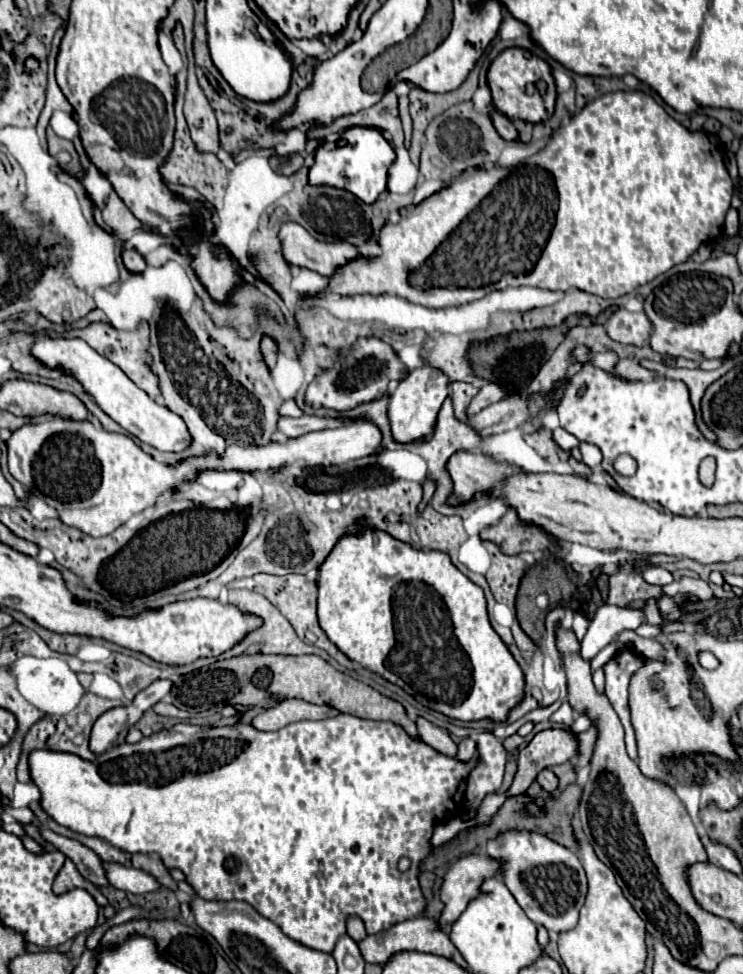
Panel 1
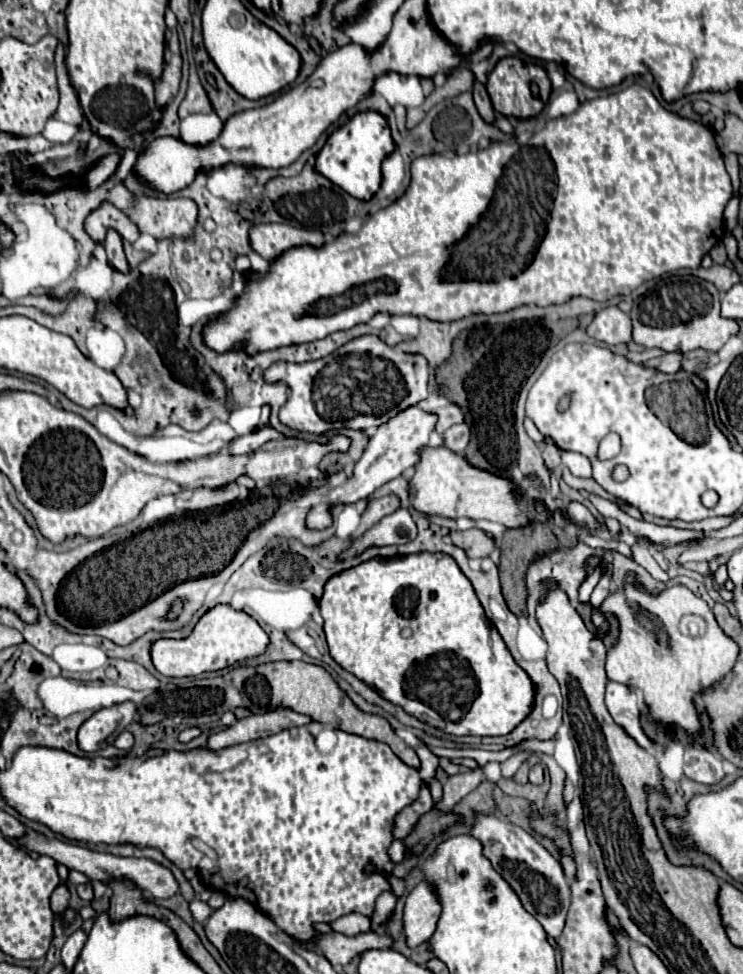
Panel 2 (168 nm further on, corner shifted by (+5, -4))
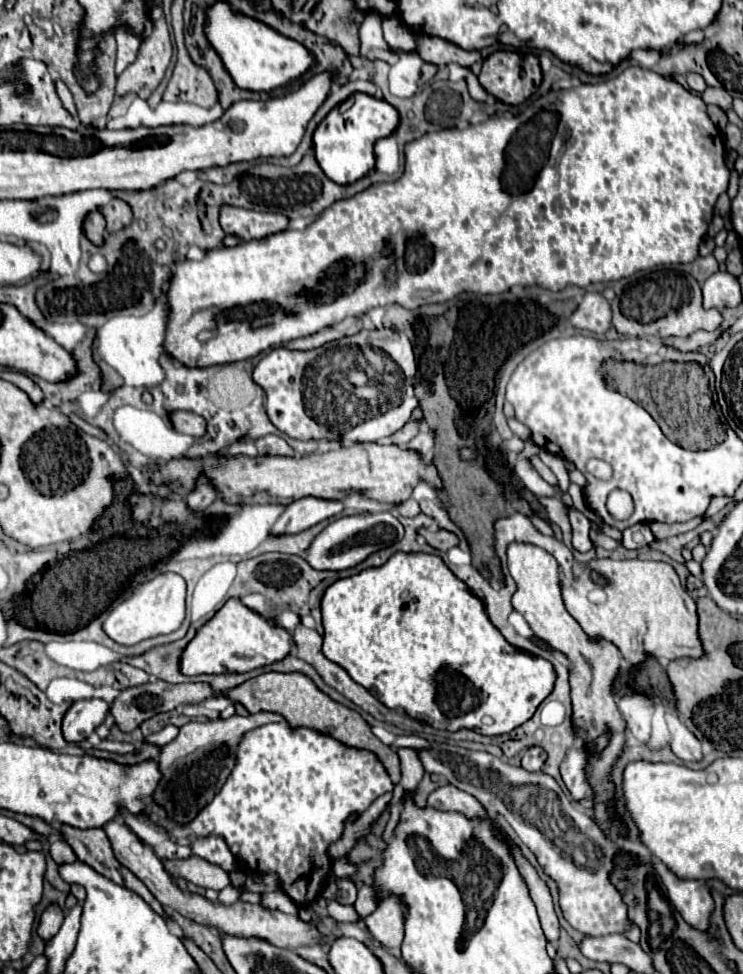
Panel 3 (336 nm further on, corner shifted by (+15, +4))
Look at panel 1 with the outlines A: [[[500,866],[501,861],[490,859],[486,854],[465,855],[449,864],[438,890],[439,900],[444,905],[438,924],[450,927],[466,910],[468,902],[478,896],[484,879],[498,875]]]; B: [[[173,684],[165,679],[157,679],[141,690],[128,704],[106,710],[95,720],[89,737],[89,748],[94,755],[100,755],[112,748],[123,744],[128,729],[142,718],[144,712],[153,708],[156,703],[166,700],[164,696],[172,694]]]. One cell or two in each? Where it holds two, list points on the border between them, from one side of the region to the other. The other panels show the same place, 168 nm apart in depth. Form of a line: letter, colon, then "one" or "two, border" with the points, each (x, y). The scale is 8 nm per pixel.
A: one
B: one

